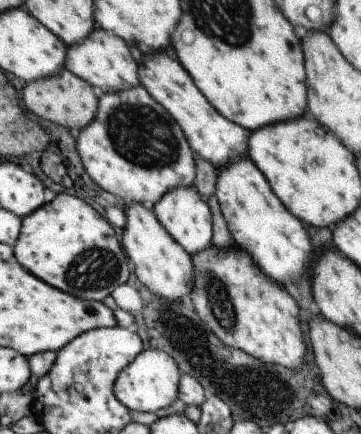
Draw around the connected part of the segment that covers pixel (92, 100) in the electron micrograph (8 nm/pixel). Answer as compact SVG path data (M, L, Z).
M61 69L51 77L43 77L38 81L29 81L23 87L23 104L33 114L57 122L65 128L79 128L88 125L95 118L98 109L98 95L95 89L75 76L69 69Z

